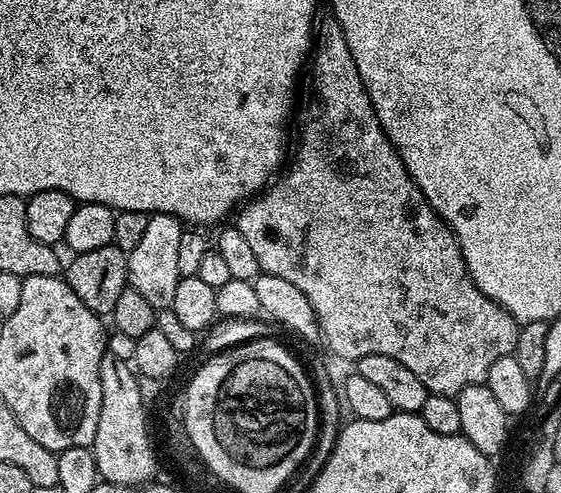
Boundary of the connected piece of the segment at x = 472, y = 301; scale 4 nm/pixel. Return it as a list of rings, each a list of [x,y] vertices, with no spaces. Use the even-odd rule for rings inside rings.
[[[332,16],[323,18],[320,19],[315,30],[315,45],[311,51],[311,65],[307,70],[309,99],[306,100],[305,107],[302,110],[300,107],[299,110],[302,134],[301,139],[297,142],[297,151],[294,154],[292,151],[287,169],[276,181],[266,186],[260,194],[250,198],[236,211],[237,230],[241,233],[241,238],[245,241],[250,256],[257,261],[256,269],[260,273],[283,276],[283,280],[295,284],[295,288],[299,288],[299,292],[303,292],[303,296],[311,300],[311,308],[317,317],[320,337],[322,339],[325,337],[325,342],[335,357],[356,360],[363,356],[391,356],[391,360],[399,360],[403,368],[415,372],[415,376],[423,380],[425,389],[430,394],[455,396],[463,388],[482,385],[487,372],[491,372],[491,364],[495,364],[499,356],[513,353],[517,343],[519,323],[503,307],[495,304],[495,300],[479,292],[479,288],[473,283],[473,277],[469,275],[469,269],[463,260],[463,252],[459,248],[457,237],[453,235],[449,223],[444,222],[431,208],[431,204],[423,196],[423,192],[417,187],[413,177],[407,172],[393,142],[385,135],[383,124],[379,124],[379,116],[371,104],[371,96],[367,96],[367,88],[363,88],[359,68],[355,68],[351,48],[347,48],[343,28],[338,24],[336,18]]]

